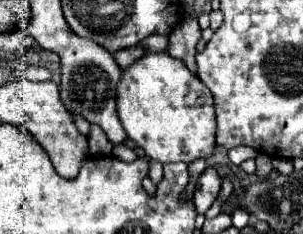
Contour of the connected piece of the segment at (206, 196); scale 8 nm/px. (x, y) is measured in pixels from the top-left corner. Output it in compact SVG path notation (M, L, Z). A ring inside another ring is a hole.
M206 168L206 172L198 180L198 188L196 188L194 200L192 200L196 210L198 210L198 214L206 214L206 210L216 200L218 192L220 192L220 178L218 178L216 170L214 168Z

